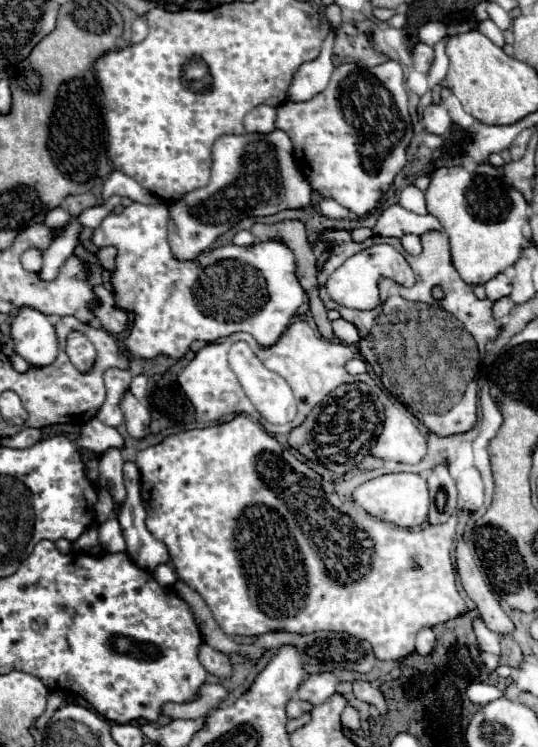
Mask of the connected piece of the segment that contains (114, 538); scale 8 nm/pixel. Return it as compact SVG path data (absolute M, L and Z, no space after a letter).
M116 517L98 525L98 541L106 553L126 551L126 541L122 537L122 529L120 529L120 523Z

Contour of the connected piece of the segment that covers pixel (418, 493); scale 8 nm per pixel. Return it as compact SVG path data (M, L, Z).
M394 473L394 475L380 475L362 483L354 493L352 501L360 505L372 517L388 521L398 527L420 527L426 523L426 511L430 505L426 481L414 473Z

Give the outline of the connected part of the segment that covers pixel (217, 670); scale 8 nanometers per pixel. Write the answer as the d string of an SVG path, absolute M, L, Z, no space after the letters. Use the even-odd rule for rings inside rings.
M202 643L198 657L200 657L200 663L204 665L204 669L208 673L214 673L214 675L220 675L220 677L230 677L232 675L230 657L228 655L222 655L220 651L212 649L210 645Z

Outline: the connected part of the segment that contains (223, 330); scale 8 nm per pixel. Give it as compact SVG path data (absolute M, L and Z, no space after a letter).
M132 203L120 213L108 215L92 235L96 245L114 245L118 249L116 271L112 275L114 299L120 307L126 307L126 311L134 311L134 323L126 337L128 351L140 359L152 359L160 353L180 359L190 349L192 341L202 339L214 343L236 331L250 333L262 347L274 345L288 329L296 309L304 303L304 289L296 277L296 259L292 249L286 243L274 239L250 247L224 245L208 251L208 257L202 259L200 267L198 261L182 263L174 259L166 241L166 223L168 207L164 203Z

